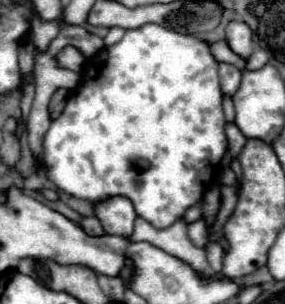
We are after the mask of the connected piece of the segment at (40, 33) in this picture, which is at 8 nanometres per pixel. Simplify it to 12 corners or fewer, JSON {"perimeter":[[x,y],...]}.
{"perimeter":[[35,17],[31,35],[37,51],[45,51],[59,33],[57,21]]}

